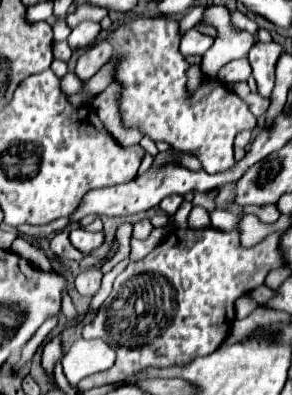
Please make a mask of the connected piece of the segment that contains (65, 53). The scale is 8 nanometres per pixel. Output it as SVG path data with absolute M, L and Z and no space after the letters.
M67 41L56 42L52 44L52 51L55 59L67 62L72 56L72 50L67 44Z

